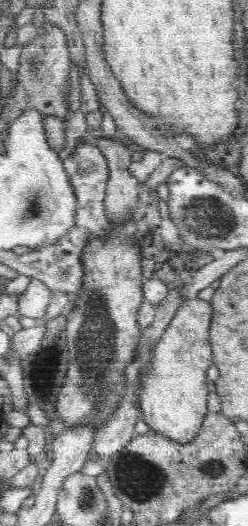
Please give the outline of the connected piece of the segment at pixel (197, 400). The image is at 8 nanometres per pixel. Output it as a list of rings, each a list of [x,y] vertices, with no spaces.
[[[190,299],[176,310],[162,338],[155,345],[150,369],[141,381],[141,405],[143,420],[151,431],[158,432],[176,442],[191,442],[200,431],[207,417],[208,369],[213,361],[209,341],[212,306],[210,301]]]

